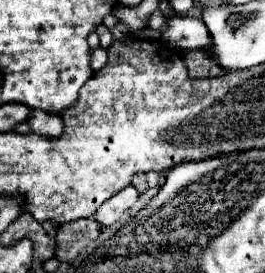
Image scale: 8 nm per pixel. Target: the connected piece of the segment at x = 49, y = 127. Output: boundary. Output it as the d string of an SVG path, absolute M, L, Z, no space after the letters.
M34 109L28 117L28 125L34 133L44 135L44 137L58 137L64 131L64 125L58 115L50 115L46 111Z

